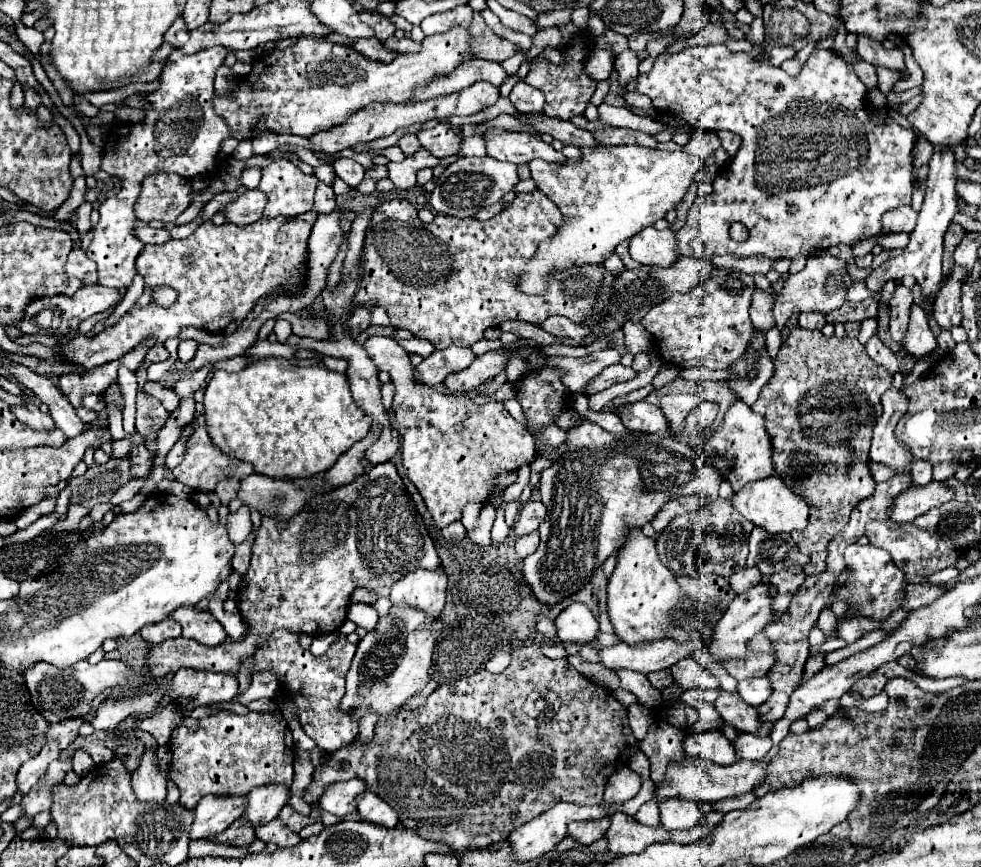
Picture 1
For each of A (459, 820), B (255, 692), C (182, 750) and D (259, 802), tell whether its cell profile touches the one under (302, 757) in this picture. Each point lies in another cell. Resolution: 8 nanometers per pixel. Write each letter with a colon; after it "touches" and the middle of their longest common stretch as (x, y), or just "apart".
A: touches (305, 789)
B: apart
C: touches (293, 767)
D: touches (290, 794)

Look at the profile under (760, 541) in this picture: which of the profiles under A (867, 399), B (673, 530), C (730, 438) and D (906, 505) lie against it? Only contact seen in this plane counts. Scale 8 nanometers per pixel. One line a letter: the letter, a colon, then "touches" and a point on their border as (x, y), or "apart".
A: touches (797, 547)
B: touches (748, 546)
C: apart
D: apart

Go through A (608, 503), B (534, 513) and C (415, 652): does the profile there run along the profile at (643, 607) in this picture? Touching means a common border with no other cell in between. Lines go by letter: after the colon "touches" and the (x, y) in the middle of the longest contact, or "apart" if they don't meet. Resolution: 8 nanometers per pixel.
A: touches (625, 537)
B: apart
C: apart

